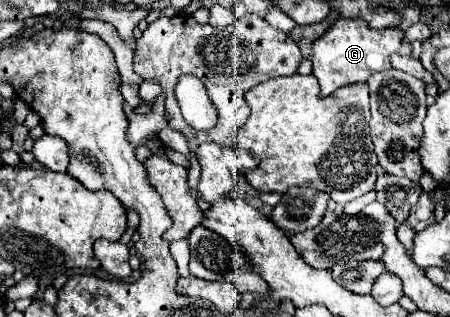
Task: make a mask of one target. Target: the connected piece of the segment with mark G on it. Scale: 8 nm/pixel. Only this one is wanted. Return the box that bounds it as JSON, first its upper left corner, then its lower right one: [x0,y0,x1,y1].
[313,19,403,97]

